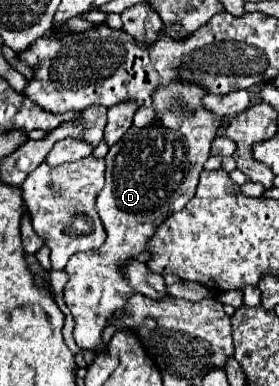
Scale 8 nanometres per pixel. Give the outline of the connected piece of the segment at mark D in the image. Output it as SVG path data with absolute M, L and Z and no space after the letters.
M174 82L174 86L158 88L152 96L152 106L138 108L132 126L128 132L110 146L106 154L106 186L102 194L96 200L96 212L100 214L104 228L108 232L106 242L94 250L94 252L80 252L70 258L64 272L70 276L66 288L64 288L64 302L68 304L72 316L74 316L74 340L80 348L96 350L100 348L100 334L106 326L108 316L112 316L118 308L124 306L124 302L134 294L126 278L122 276L122 266L128 258L134 254L140 254L144 250L146 240L154 234L154 228L160 226L170 214L182 210L196 194L196 186L202 174L202 166L210 156L210 144L216 136L218 126L222 124L220 116L210 114L200 98L204 96L204 90L200 86L192 84L180 84Z

